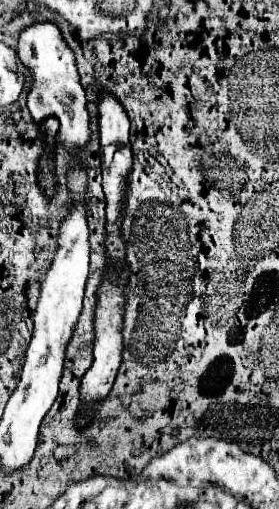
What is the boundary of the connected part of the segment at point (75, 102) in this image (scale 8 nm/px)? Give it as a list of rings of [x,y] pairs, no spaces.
[[[37,22],[27,26],[19,36],[17,56],[33,76],[33,84],[27,94],[27,108],[35,124],[43,122],[47,116],[55,116],[61,122],[57,134],[59,142],[71,152],[83,148],[89,140],[89,114],[85,110],[87,100],[75,68],[75,56],[63,40],[61,30],[53,22]]]

